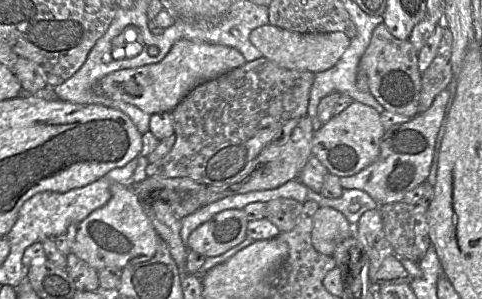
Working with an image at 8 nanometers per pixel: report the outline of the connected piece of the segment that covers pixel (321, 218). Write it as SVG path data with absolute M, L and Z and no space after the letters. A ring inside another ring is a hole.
M320 206L313 216L312 245L319 253L332 256L339 243L354 235L355 226L348 222L342 212L329 206Z

